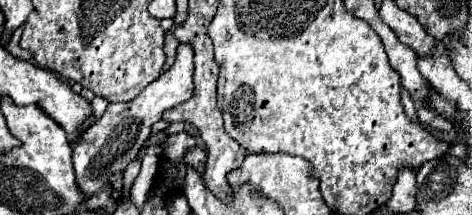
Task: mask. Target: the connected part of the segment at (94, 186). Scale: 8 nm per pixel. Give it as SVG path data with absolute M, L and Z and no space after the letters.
M179 45L175 63L167 73L163 73L157 81L149 83L135 99L127 103L109 103L107 111L101 119L97 119L81 137L79 145L73 149L73 163L77 173L77 183L87 195L87 199L103 189L117 171L123 171L135 157L145 139L151 135L153 123L157 123L163 113L179 103L185 103L193 95L193 47Z

